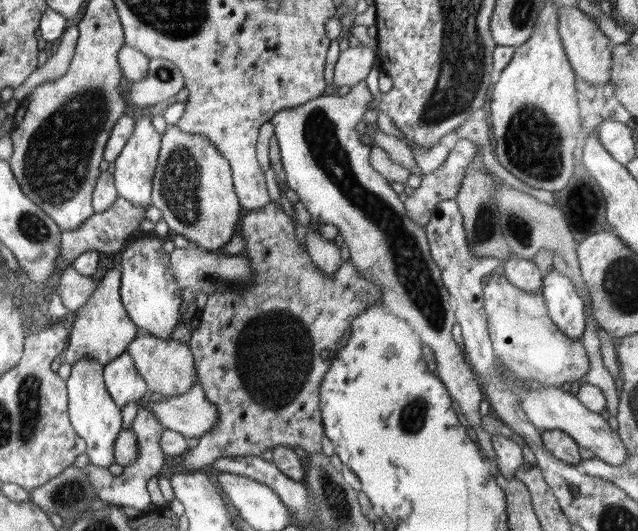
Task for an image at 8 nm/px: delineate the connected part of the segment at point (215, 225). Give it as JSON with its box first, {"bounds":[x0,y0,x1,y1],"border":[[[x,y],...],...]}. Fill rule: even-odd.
{"bounds":[151,125,243,252],"border":[[[168,125],[161,135],[161,147],[152,182],[151,205],[162,212],[162,220],[168,223],[171,235],[180,234],[208,252],[220,251],[235,236],[233,227],[240,222],[243,206],[236,196],[233,172],[228,160],[204,136],[186,134],[175,125]]]}

